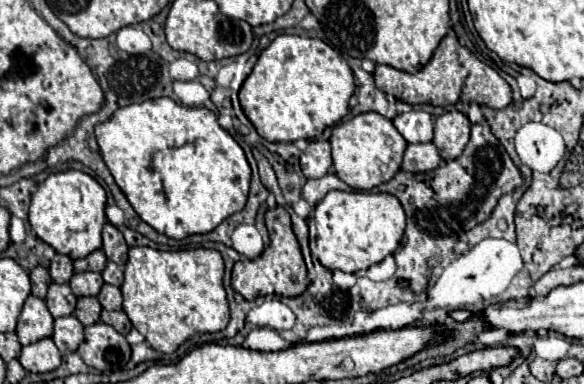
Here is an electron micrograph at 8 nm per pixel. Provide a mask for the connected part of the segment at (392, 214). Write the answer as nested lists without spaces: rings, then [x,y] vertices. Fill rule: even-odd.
[[[332,190],[316,204],[308,221],[309,248],[324,268],[354,274],[392,254],[404,236],[404,226],[406,214],[396,196],[384,192]]]

